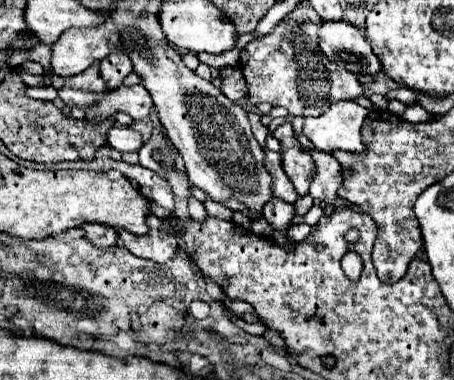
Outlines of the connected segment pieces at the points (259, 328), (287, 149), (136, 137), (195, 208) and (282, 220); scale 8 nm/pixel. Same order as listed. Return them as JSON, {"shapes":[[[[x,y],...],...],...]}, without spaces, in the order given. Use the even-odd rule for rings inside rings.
{"shapes":[[[[228,313],[228,317],[238,325],[238,327],[242,327],[244,331],[250,333],[252,335],[264,335],[266,333],[266,325],[262,325],[261,322],[258,323],[246,323],[246,321],[242,321],[242,319],[238,319],[238,317],[234,317],[232,313]]],[[[284,123],[274,131],[274,137],[282,143],[284,171],[290,177],[296,193],[300,197],[308,195],[308,187],[314,175],[314,161],[310,161],[308,153],[302,153],[302,145],[296,141],[292,125]]],[[[112,127],[108,131],[108,145],[118,149],[120,153],[128,153],[128,151],[138,151],[142,147],[142,135],[130,127]]],[[[192,195],[188,197],[188,211],[190,211],[190,217],[196,219],[196,221],[204,221],[206,215],[208,215],[206,209],[204,209],[204,205],[198,199],[194,199]]],[[[274,197],[270,203],[266,203],[264,217],[266,217],[266,221],[274,227],[274,231],[288,233],[288,229],[294,225],[296,211],[294,211],[294,207],[292,207],[290,203],[278,201],[278,199]]]]}

